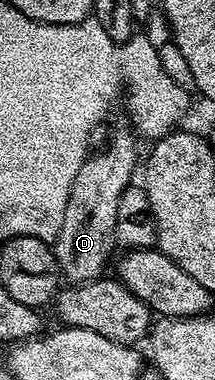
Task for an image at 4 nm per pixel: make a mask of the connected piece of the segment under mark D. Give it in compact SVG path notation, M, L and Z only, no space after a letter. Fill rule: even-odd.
M114 130L104 148L97 151L99 154L91 153L80 172L76 172L76 180L72 180L72 192L68 192L68 204L64 208L64 224L60 224L60 232L52 243L61 277L65 281L67 278L67 283L81 284L103 277L105 270L102 269L110 253L116 250L116 208L120 208L122 193L135 181L134 165L140 162L139 143L135 135L126 130Z

